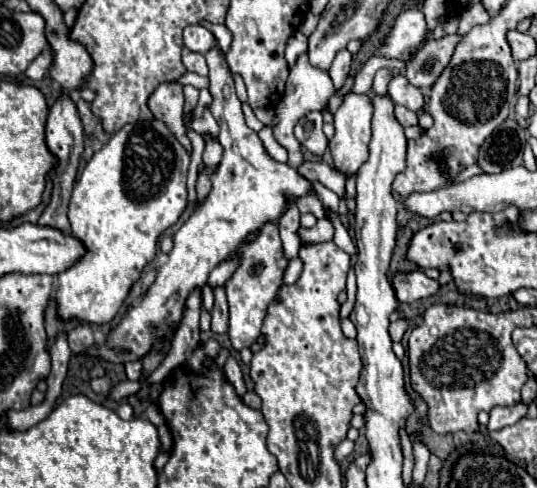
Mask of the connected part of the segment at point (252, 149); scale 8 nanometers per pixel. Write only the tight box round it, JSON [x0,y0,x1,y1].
[89,47,315,363]

